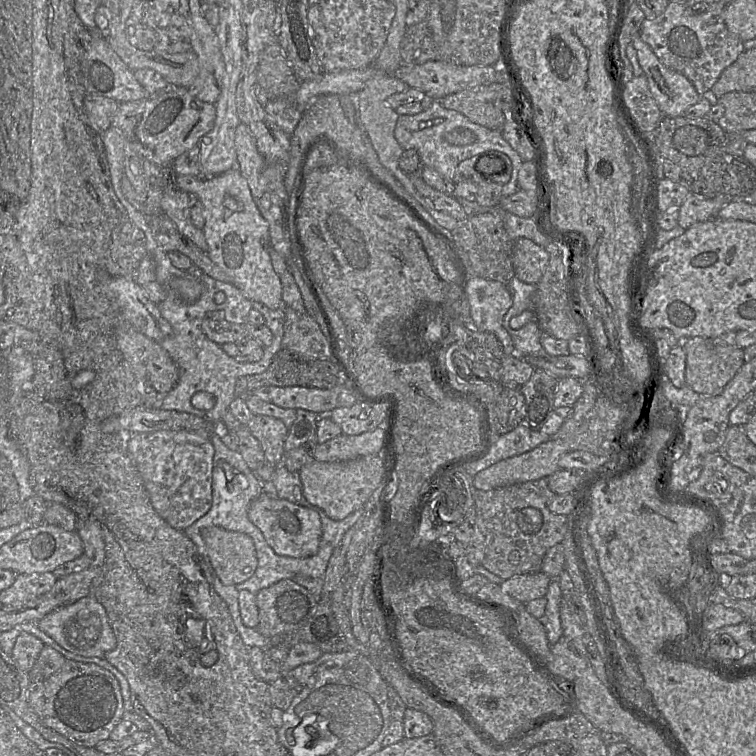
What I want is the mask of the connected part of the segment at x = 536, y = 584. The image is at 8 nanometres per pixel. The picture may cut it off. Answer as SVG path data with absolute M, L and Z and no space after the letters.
M542 571L515 575L503 580L501 589L516 600L526 604L534 599L545 597L551 578Z

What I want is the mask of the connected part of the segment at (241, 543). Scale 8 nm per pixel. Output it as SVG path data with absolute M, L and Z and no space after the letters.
M220 527L201 531L212 568L221 582L236 586L253 576L258 560L251 537Z

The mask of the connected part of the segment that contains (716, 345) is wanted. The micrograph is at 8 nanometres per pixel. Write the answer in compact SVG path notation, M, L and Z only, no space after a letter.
M692 337L688 340L679 339L679 343L680 342L684 342L684 349L687 355L685 374L686 385L703 396L720 395L723 392L725 386L733 379L733 377L745 363L744 349L738 347L736 344L718 342L717 340L710 340L704 337Z

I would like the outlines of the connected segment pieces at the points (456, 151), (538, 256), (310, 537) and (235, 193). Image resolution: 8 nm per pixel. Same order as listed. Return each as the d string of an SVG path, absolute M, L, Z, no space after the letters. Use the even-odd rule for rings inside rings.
M434 100L429 108L415 115L401 115L398 118L394 136L403 150L414 149L422 164L437 171L449 184L453 184L456 167L463 161L488 151L504 153L512 162L512 174L519 173L523 160L519 154L506 142L500 131L493 131L471 122L463 114L445 109L438 100ZM455 128L466 128L476 135L476 141L467 146L450 145L445 135Z
M520 238L514 242L514 277L522 282L537 285L548 263L549 253L545 248L526 238Z
M262 492L248 509L249 520L260 529L266 542L280 556L307 558L317 553L322 537L322 525L317 512L289 502L272 498Z
M238 169L213 176L176 175L179 190L197 195L203 205L203 232L210 260L231 278L231 282L248 300L261 302L271 310L282 306L282 285L269 255L270 238L267 221L252 198L249 185Z

